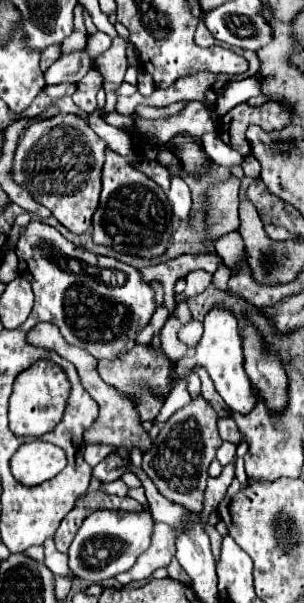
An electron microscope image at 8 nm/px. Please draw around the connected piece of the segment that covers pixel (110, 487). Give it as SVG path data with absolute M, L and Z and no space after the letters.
M113 481L113 483L103 483L101 487L99 487L101 491L105 491L107 495L119 495L119 497L123 497L123 495L127 495L127 485L123 483L123 481Z

